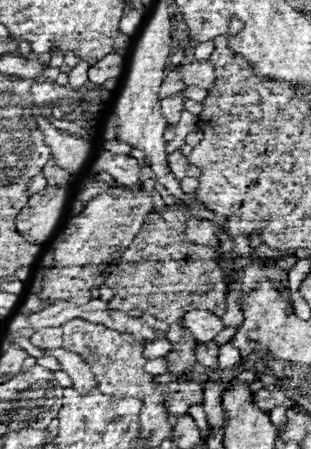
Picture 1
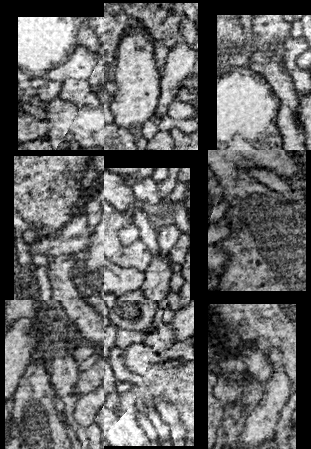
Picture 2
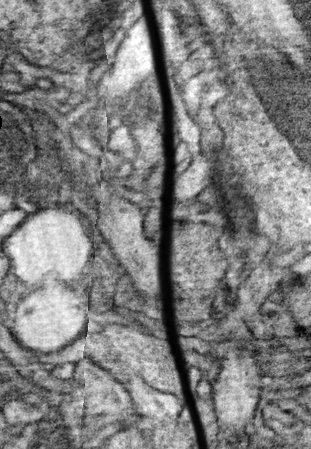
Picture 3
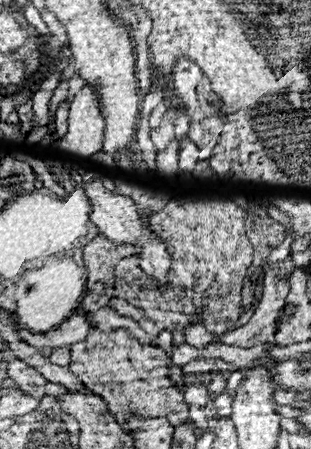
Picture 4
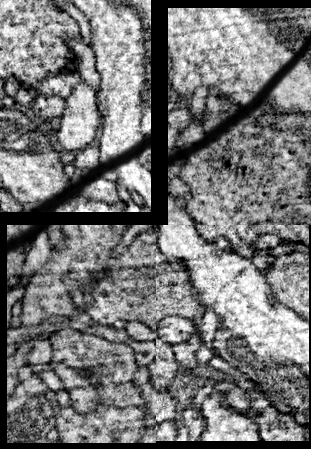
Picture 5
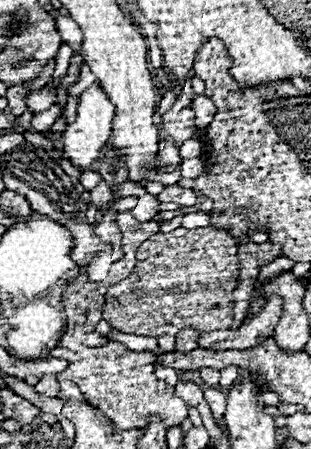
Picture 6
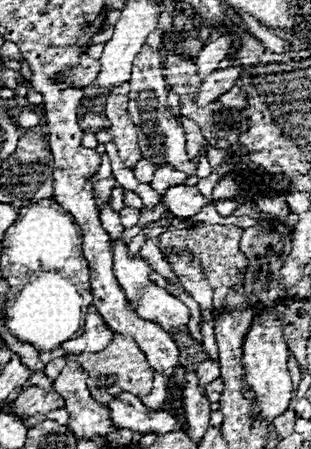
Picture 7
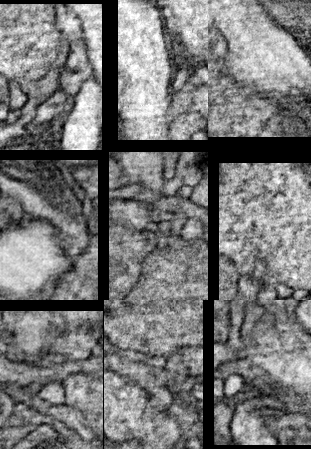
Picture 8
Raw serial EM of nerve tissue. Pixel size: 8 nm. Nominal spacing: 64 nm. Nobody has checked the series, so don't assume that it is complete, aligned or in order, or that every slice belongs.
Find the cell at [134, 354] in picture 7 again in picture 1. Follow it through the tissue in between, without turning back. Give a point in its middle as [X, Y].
[117, 362]

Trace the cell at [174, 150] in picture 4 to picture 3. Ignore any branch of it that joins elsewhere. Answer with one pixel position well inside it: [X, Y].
[192, 89]

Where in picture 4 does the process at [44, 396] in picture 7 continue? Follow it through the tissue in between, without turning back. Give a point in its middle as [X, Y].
[14, 404]

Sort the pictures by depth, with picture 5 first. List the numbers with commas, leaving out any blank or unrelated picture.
5, 1, 8, 6, 4, 3, 2, 7

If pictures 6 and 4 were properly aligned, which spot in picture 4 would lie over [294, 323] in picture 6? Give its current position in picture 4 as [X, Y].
[293, 314]

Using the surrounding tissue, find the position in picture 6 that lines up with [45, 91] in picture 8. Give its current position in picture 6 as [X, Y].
[45, 100]

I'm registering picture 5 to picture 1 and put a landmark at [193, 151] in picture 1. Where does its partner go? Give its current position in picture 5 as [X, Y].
[181, 172]

